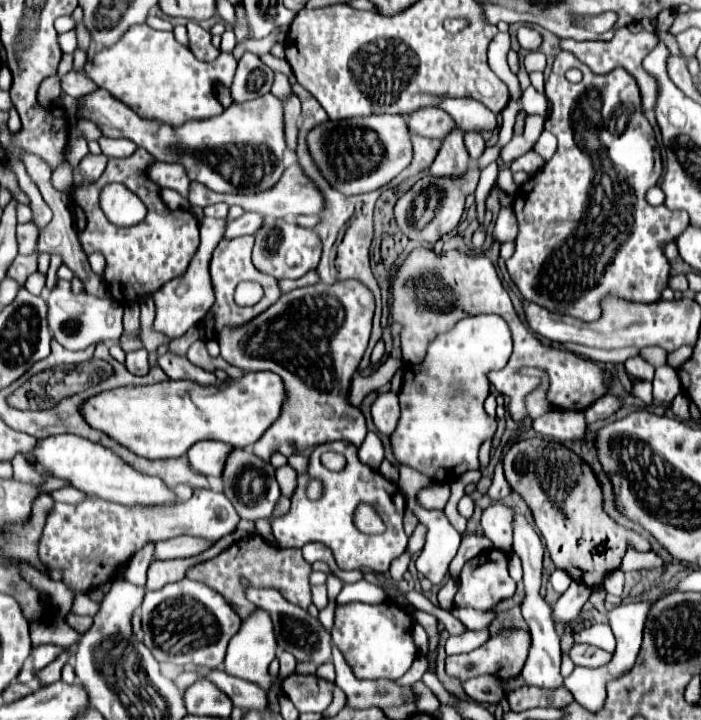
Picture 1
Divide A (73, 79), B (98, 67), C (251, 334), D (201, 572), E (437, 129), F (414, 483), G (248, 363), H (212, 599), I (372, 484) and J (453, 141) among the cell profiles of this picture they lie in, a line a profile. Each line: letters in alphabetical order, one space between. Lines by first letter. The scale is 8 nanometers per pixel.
A
B
C G
D
E
F
H
I
J

